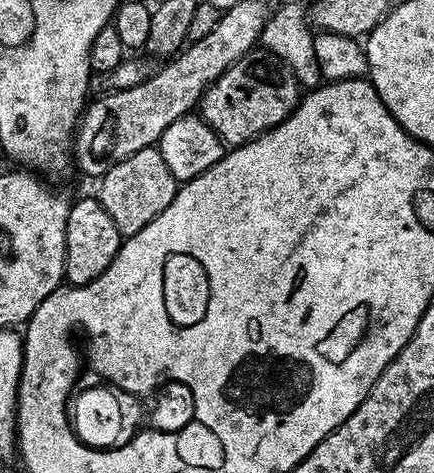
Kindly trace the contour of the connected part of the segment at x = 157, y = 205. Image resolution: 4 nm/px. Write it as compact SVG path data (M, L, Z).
M151 147L117 158L97 182L96 196L104 211L108 211L108 215L112 217L112 223L116 223L123 238L127 238L148 227L148 223L152 223L152 219L156 219L156 215L160 215L160 211L164 211L168 203L172 203L172 199L178 194L179 184L172 171L168 171L164 155L160 155L158 148Z

